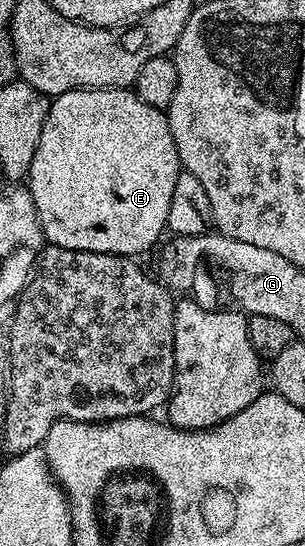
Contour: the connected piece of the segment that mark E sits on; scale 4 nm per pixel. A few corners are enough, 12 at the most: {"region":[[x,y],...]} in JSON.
{"region":[[129,88],[50,101],[27,175],[48,245],[141,256],[183,167]]}

